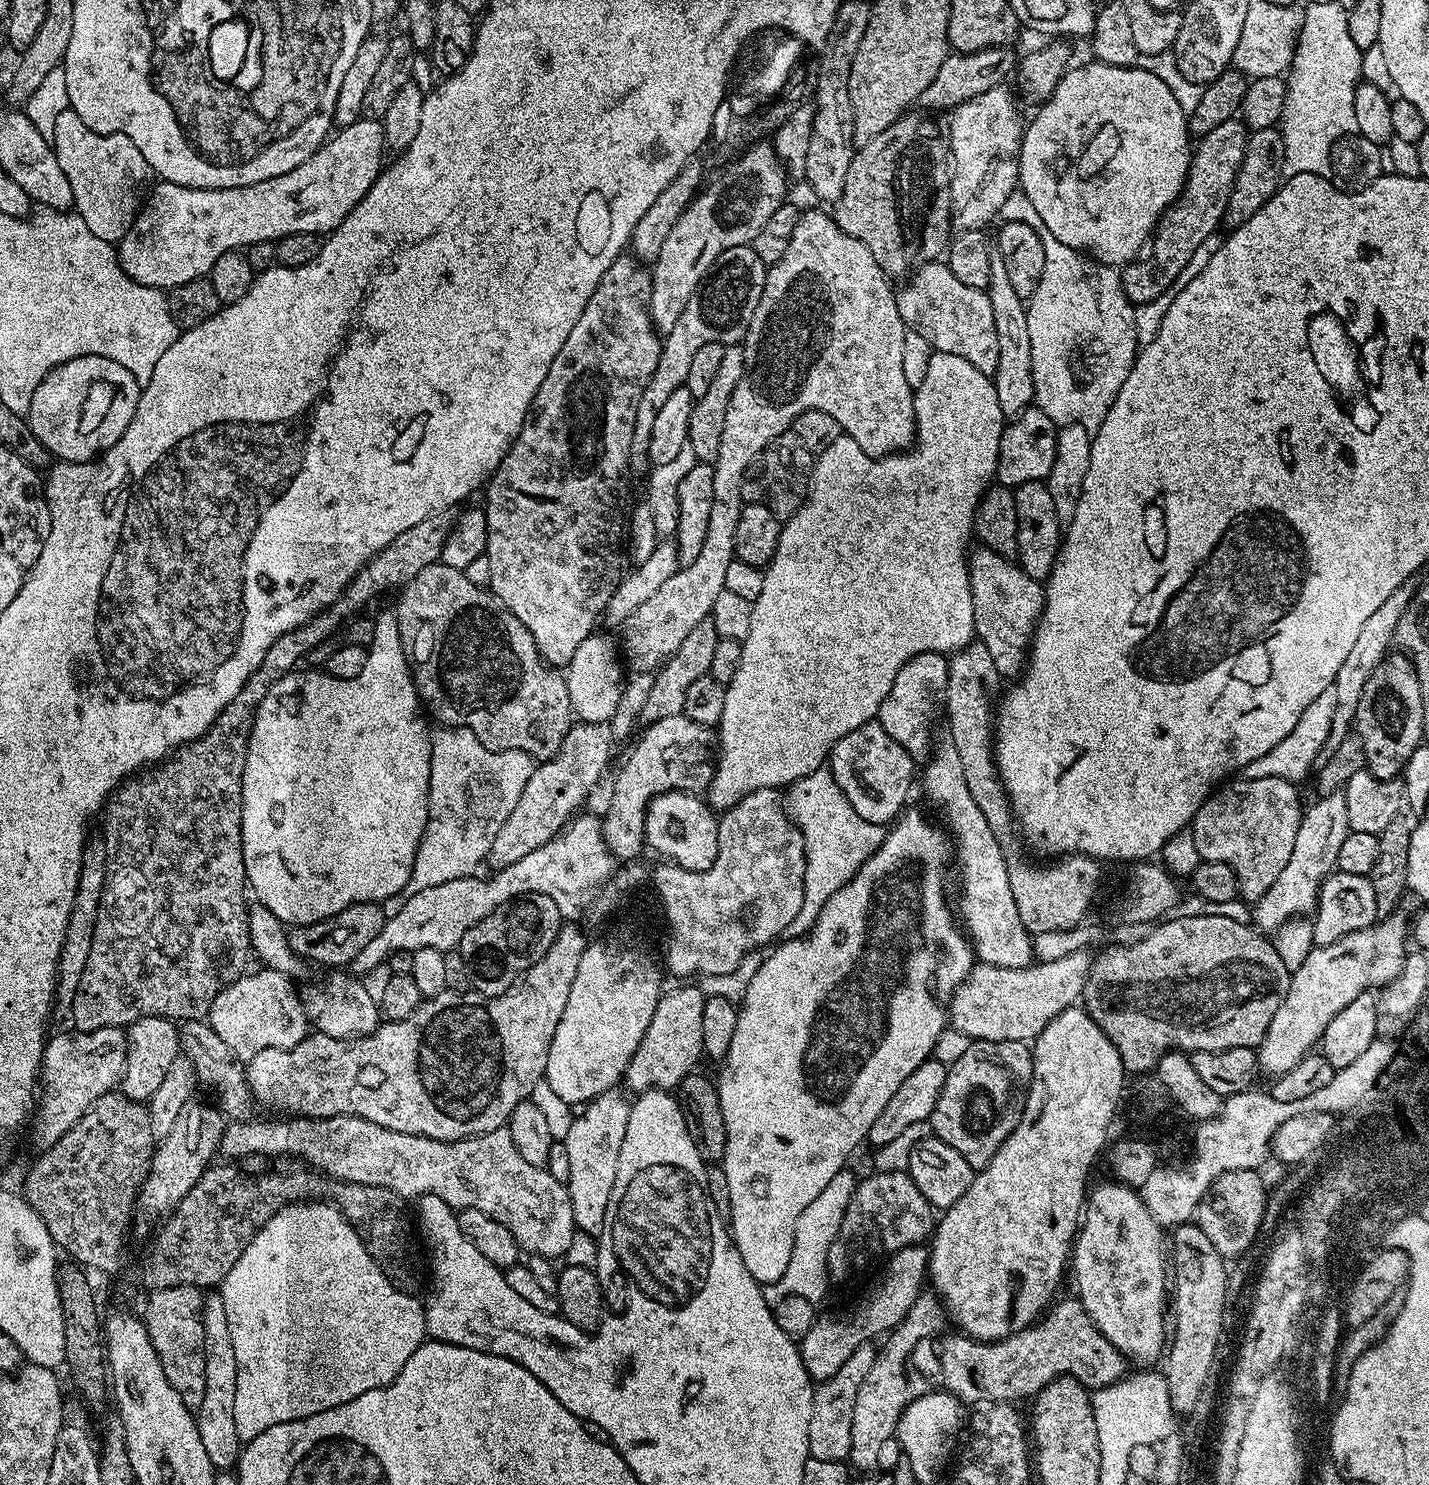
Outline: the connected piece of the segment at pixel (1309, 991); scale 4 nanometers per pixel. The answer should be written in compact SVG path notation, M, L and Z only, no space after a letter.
M1393 914L1381 919L1370 928L1363 928L1354 934L1346 934L1346 938L1338 942L1313 947L1306 962L1302 962L1302 966L1298 966L1292 972L1292 981L1286 998L1282 998L1282 1006L1278 1006L1278 1014L1274 1014L1274 1019L1270 1022L1270 1030L1262 1038L1258 1049L1259 1071L1263 1075L1265 1072L1268 1078L1275 1078L1286 1074L1286 1070L1298 1066L1298 1062L1302 1062L1302 1058L1319 1045L1326 1026L1330 1026L1330 1022L1334 1019L1334 1014L1342 1014L1342 1010L1346 1010L1346 1006L1350 1006L1350 1002L1354 1002L1358 994L1379 990L1398 975L1406 957L1404 943L1409 943L1409 940L1409 921L1407 919L1404 921L1400 914Z

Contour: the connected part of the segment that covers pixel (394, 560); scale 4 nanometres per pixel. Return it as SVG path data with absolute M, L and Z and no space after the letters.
M444 508L441 512L434 513L430 518L422 518L422 522L418 522L418 526L410 526L410 530L398 534L398 538L394 538L394 542L390 542L390 546L386 546L381 552L373 554L360 567L358 574L352 581L344 586L344 593L333 604L323 608L315 616L311 616L302 626L282 634L282 638L278 638L278 642L274 642L274 646L270 646L270 650L266 650L266 658L260 663L258 670L254 670L254 674L250 674L250 678L246 678L246 686L242 686L242 690L238 690L238 694L234 694L232 701L224 707L222 714L218 714L218 718L210 726L210 730L206 730L206 734L202 734L197 740L191 740L188 744L176 749L171 758L129 776L108 797L106 811L103 813L103 816L105 816L104 833L102 833L102 839L106 846L104 893L100 899L98 922L94 926L94 946L90 946L90 958L86 958L86 970L82 970L82 982L78 982L78 990L74 994L74 1002L72 1003L70 1019L76 1023L73 1024L75 1031L93 1032L103 1028L124 1028L134 1023L138 1018L150 1018L151 1016L161 1016L173 1022L204 1020L216 995L226 986L233 984L237 978L245 975L246 969L249 967L247 964L248 956L250 957L252 952L252 943L250 942L250 930L248 929L249 905L247 903L244 904L246 877L244 875L244 855L242 854L242 830L240 829L242 826L242 806L240 803L242 802L242 774L246 766L246 750L248 749L248 739L252 733L252 723L256 721L256 708L262 702L262 698L266 698L270 686L274 686L274 682L278 682L278 678L282 678L287 672L293 671L299 665L296 663L303 656L310 655L323 640L330 639L336 631L337 635L345 621L355 617L361 610L367 609L364 607L379 592L386 592L390 588L399 590L410 582L410 578L414 578L414 574L418 574L421 570L426 570L426 566L437 563L442 550L446 546L448 536L452 532L452 527L456 524L457 515L456 508Z

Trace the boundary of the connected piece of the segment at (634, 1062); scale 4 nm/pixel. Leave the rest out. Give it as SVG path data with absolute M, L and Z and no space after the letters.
M676 988L673 992L665 991L661 995L658 1006L654 1010L654 1018L650 1018L650 1026L646 1026L646 1034L638 1046L638 1050L630 1058L628 1068L622 1080L627 1091L639 1094L649 1090L679 1089L682 1078L686 1078L697 1067L696 1064L704 1056L702 1046L702 1010L706 999L706 992L700 988Z

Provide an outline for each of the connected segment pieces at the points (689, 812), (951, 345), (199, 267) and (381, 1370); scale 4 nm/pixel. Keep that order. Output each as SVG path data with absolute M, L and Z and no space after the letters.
M664 792L661 796L656 796L650 803L648 803L648 813L644 819L644 838L647 847L653 848L660 856L665 856L665 861L671 862L677 868L685 868L691 872L701 872L702 870L710 870L710 866L714 866L714 860L718 858L718 826L720 821L718 819L717 813L713 811L711 807L699 795L693 794L691 792Z
M944 262L921 263L911 276L912 281L896 292L898 314L905 329L922 334L933 350L958 354L958 358L966 358L974 370L993 377L998 366L998 341L987 291L962 286Z
M362 118L329 135L318 151L302 162L302 166L286 174L278 174L278 178L270 178L266 182L254 182L241 188L187 188L169 180L157 183L149 191L130 230L120 239L118 255L122 270L142 286L171 290L186 282L207 277L222 254L246 250L254 242L275 242L284 236L303 232L332 232L343 222L346 214L362 202L366 190L370 190L370 186L374 186L380 177L385 163L384 154L383 123Z
M297 1202L285 1204L254 1234L250 1246L234 1262L234 1270L226 1274L226 1278L218 1285L218 1294L222 1298L222 1306L226 1306L226 1322L230 1325L230 1339L234 1345L234 1358L238 1362L238 1390L234 1394L234 1423L238 1429L238 1438L247 1442L258 1438L262 1430L270 1426L278 1426L278 1422L290 1422L298 1418L310 1418L310 1414L322 1414L322 1410L330 1410L334 1406L342 1406L342 1402L350 1402L358 1398L358 1394L366 1394L366 1390L385 1388L406 1366L410 1354L418 1350L418 1346L426 1340L426 1322L424 1306L416 1296L399 1292L386 1278L380 1265L360 1240L360 1235L350 1226L348 1219L340 1213L340 1209L331 1202Z

